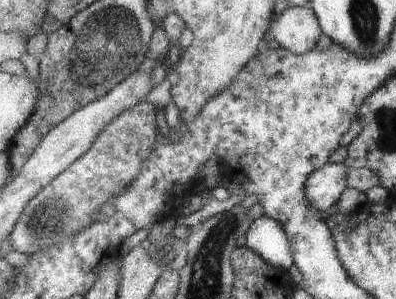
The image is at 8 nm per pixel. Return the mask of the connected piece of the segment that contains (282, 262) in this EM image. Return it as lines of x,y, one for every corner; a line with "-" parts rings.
266,214
258,217
245,236
246,244
264,260
288,270
295,264
293,246
284,225

